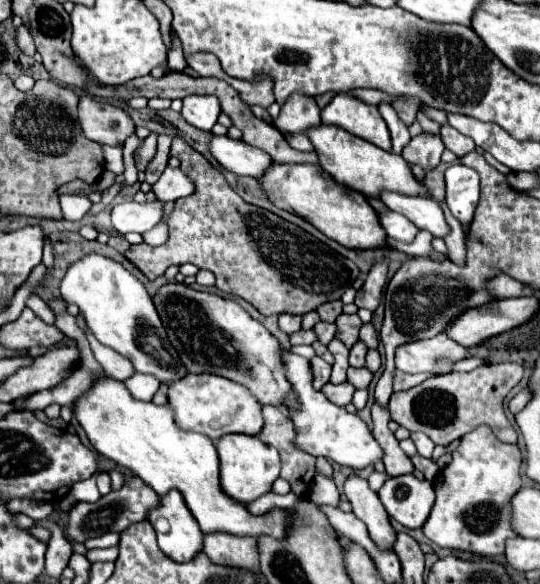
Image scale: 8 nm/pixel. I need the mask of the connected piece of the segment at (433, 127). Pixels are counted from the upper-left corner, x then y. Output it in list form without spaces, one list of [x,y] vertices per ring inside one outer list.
[[[422,109],[418,111],[418,117],[416,117],[416,119],[418,119],[418,123],[422,125],[424,131],[428,131],[428,133],[436,133],[436,131],[440,131],[440,123],[432,121],[430,117],[426,117],[426,113],[424,113]]]

